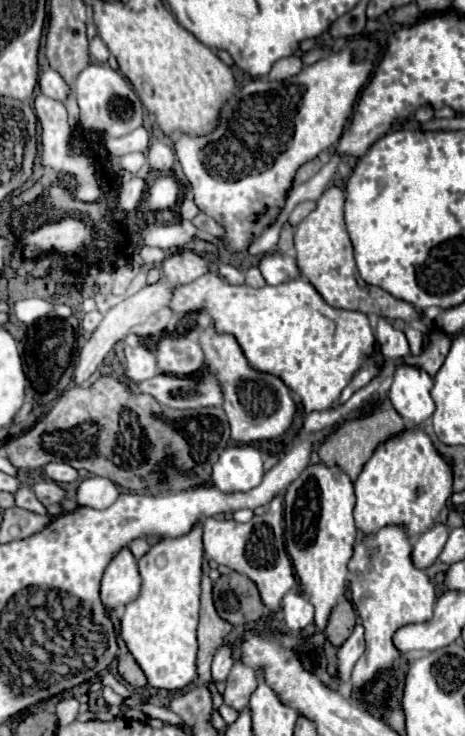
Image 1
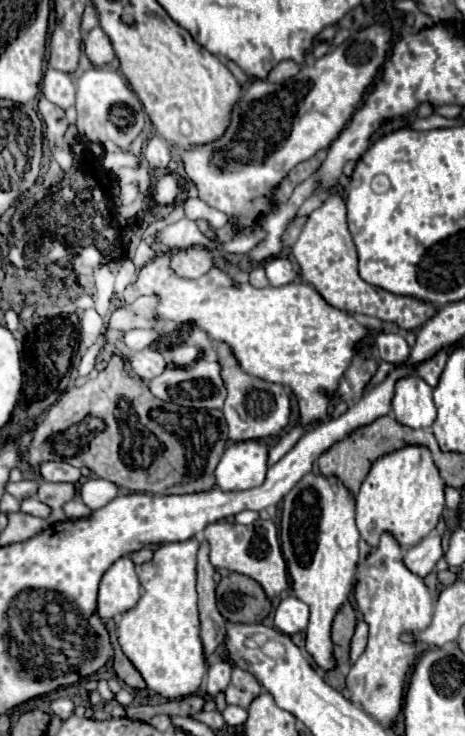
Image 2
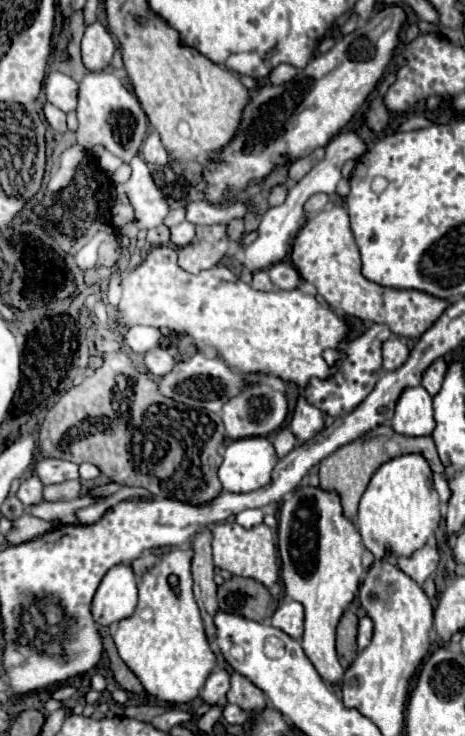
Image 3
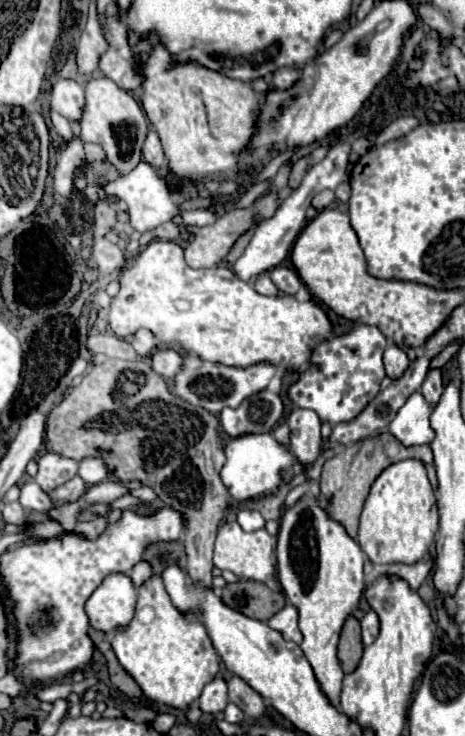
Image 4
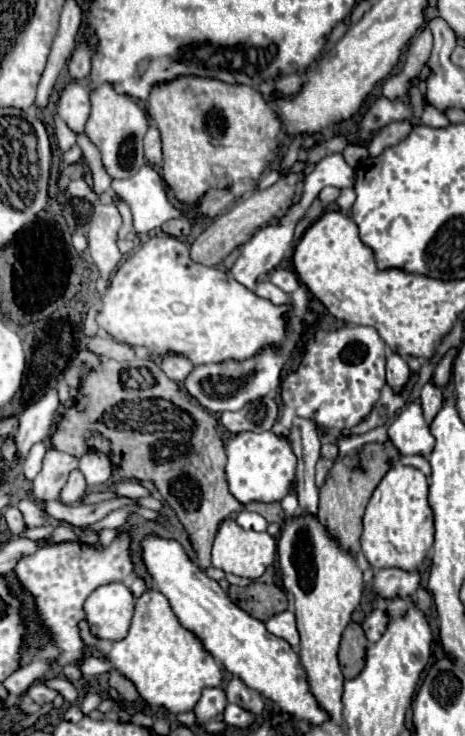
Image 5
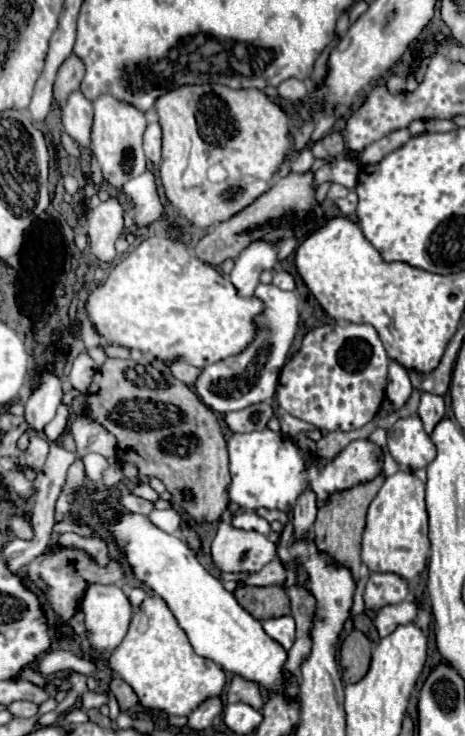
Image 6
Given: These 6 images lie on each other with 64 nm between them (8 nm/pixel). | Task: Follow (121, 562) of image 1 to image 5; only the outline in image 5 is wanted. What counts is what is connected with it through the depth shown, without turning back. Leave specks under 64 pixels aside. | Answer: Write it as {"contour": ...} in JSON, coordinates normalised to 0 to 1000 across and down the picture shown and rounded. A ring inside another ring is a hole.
{"contour":[[[262,791],[224,793],[185,813],[181,832],[194,856],[211,867],[258,870],[275,861],[280,853],[288,832],[288,807]]]}

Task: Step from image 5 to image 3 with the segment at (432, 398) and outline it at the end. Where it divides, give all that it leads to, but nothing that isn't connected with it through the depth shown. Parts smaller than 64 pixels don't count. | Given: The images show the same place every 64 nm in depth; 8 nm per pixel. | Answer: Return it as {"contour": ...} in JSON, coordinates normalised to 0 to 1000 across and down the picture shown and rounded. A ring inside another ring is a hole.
{"contour":[[[942,486],[933,495],[925,495],[925,497],[912,503],[908,524],[933,538],[933,535],[946,530],[946,524],[951,524],[955,508],[959,508],[959,489],[955,489],[955,486]]]}

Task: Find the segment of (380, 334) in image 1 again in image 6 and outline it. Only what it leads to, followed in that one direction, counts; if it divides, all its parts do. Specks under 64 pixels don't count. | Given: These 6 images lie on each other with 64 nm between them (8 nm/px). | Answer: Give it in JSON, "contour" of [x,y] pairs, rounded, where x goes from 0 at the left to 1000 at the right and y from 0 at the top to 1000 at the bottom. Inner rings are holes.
{"contour":[[[839,489],[839,497],[834,497],[834,527],[830,527],[830,535],[843,546],[847,554],[860,554],[877,538],[886,533],[886,519],[882,519],[882,511],[877,511],[877,503],[852,492],[852,489]]]}

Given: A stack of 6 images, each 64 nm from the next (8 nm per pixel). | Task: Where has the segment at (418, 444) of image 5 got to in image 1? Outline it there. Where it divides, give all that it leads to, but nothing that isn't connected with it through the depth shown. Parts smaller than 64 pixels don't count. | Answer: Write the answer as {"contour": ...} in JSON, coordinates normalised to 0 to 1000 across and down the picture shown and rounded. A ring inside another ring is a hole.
{"contour":[[[860,495],[847,505],[834,541],[860,565],[886,576],[916,573],[933,560],[933,543],[925,541],[929,511],[886,495]]]}

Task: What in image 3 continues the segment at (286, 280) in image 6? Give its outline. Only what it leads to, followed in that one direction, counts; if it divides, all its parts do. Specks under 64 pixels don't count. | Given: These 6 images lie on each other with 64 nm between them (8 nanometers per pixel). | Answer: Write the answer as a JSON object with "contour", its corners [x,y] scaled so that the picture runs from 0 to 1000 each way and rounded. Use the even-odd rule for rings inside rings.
{"contour":[[[594,356],[576,364],[576,375],[585,380],[585,386],[594,391],[606,391],[606,394],[628,394],[645,386],[645,372],[641,367],[624,359],[624,356]]]}

